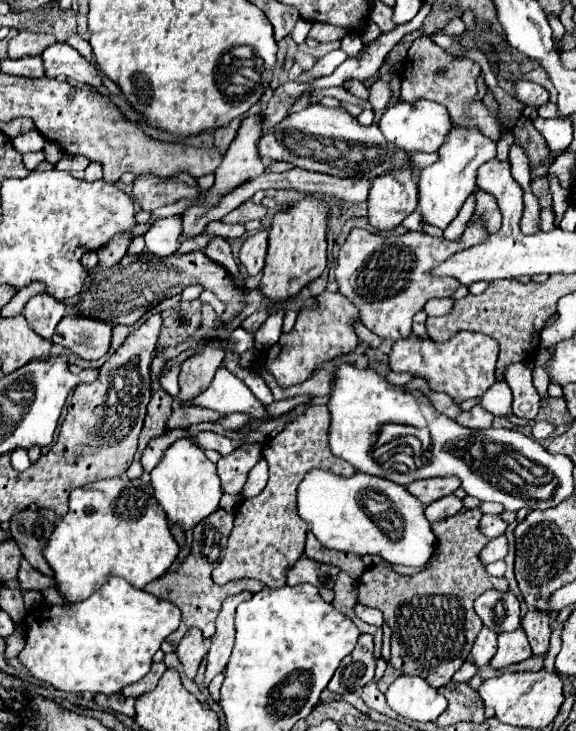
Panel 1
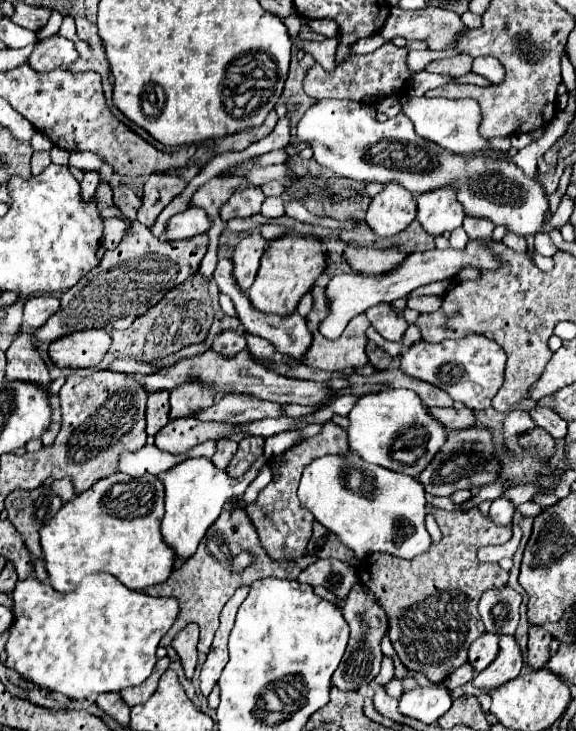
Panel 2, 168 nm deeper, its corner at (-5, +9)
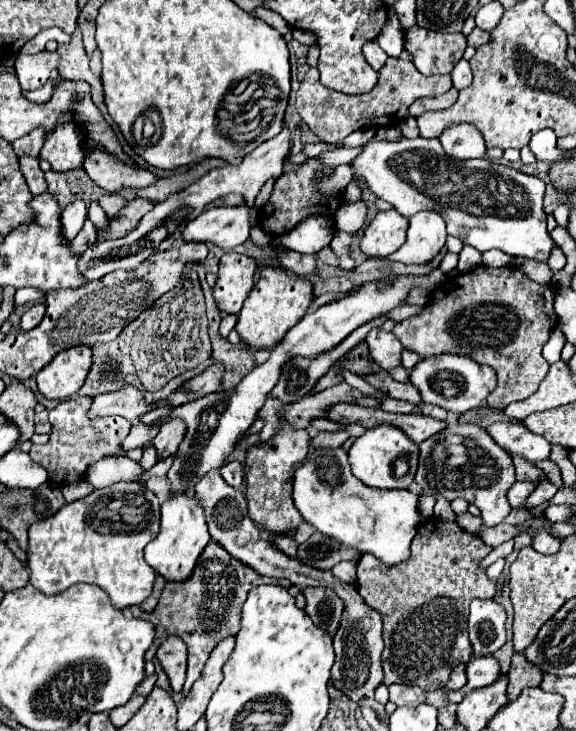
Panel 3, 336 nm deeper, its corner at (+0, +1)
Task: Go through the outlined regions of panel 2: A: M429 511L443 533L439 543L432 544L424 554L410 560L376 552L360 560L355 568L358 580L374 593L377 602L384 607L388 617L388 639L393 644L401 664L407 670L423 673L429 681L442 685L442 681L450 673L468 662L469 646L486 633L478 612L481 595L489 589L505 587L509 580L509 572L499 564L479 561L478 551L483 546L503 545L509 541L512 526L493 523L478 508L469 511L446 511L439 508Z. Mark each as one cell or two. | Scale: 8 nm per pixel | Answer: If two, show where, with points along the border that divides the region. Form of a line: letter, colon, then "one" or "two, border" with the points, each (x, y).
A: one

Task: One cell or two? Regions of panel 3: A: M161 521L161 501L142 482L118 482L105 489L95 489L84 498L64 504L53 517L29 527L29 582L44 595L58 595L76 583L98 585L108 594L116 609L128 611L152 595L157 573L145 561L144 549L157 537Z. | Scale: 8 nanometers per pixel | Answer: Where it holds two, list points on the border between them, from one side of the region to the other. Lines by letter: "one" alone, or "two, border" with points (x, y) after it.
A: one

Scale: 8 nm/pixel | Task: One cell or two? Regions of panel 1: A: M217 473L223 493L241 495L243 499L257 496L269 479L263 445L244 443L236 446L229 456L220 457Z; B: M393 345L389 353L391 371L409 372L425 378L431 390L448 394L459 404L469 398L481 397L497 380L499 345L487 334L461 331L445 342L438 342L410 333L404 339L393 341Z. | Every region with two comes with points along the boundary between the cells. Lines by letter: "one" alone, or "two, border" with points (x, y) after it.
A: two, border (262, 458), (249, 470), (242, 486), (241, 494)
B: one

